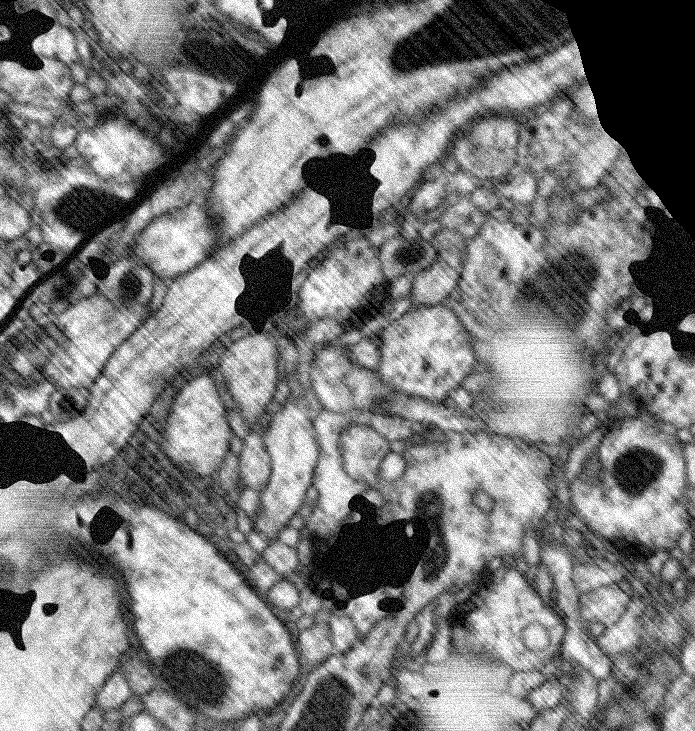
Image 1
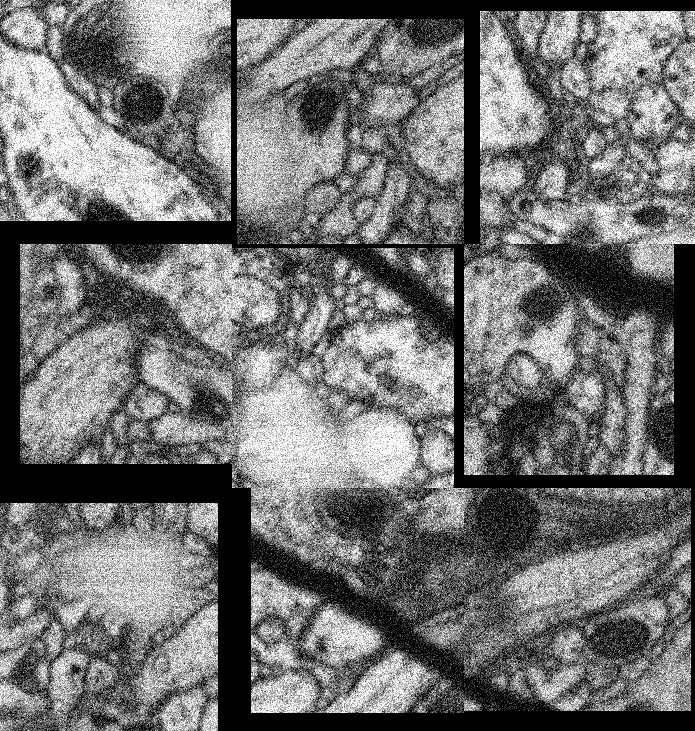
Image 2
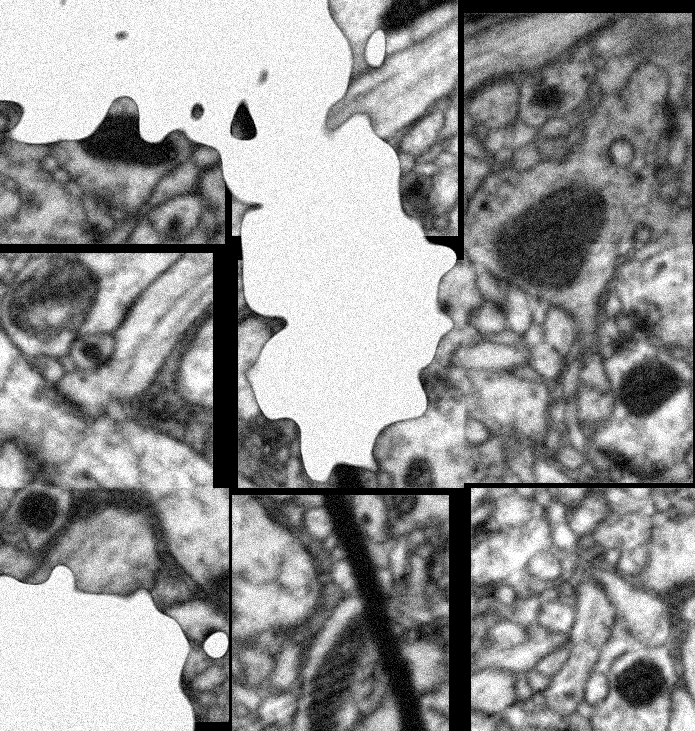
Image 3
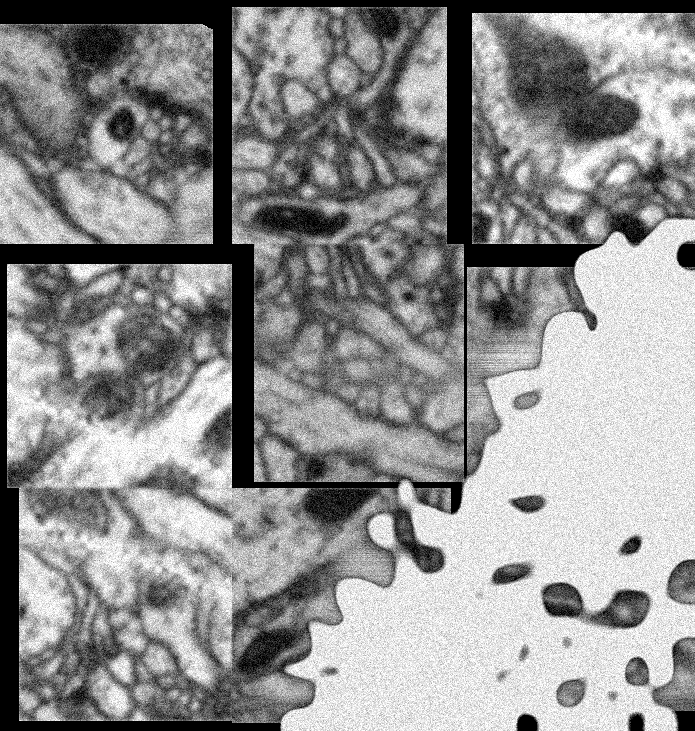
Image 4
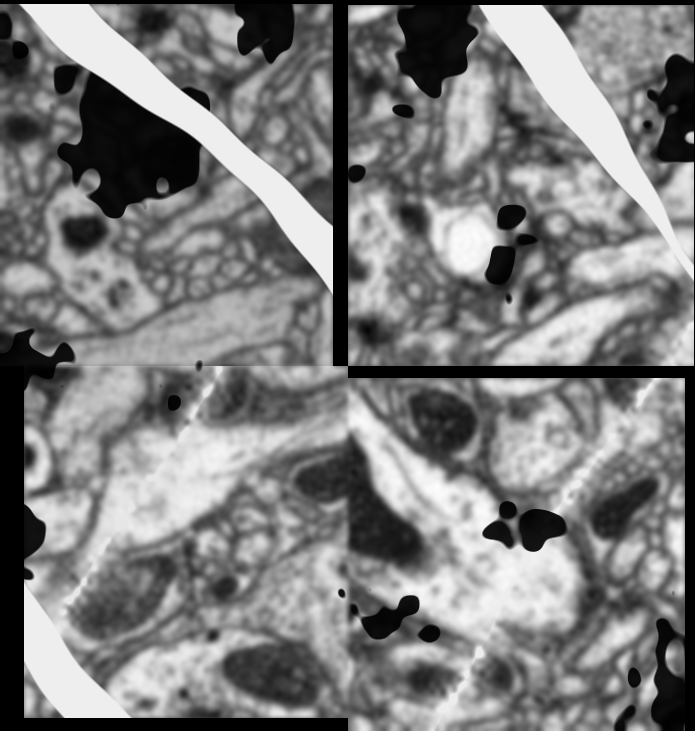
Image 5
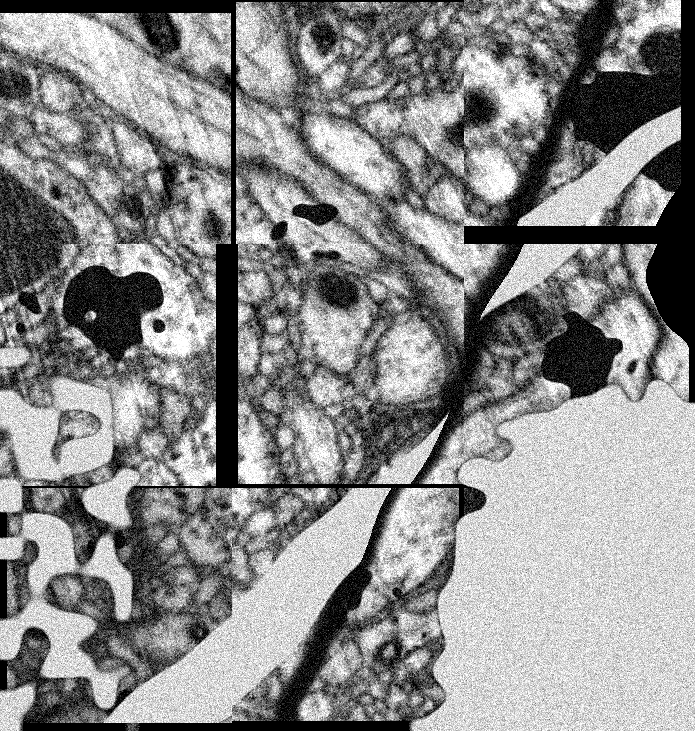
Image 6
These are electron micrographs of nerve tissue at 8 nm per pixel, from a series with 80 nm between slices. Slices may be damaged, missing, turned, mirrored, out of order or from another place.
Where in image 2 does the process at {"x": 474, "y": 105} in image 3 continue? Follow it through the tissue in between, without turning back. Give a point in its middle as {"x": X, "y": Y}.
{"x": 568, "y": 644}

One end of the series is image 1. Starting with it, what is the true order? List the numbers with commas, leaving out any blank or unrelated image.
1, 3, 6, 2, 4, 5

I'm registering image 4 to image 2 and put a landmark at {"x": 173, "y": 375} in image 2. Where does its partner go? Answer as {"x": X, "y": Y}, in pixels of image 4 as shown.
{"x": 287, "y": 635}

